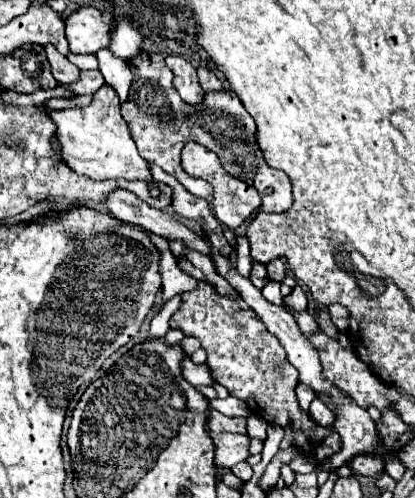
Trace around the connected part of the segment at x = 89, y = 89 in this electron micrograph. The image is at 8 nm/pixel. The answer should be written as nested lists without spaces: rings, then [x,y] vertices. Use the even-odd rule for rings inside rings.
[[[80,71],[80,79],[76,81],[76,85],[64,85],[64,87],[76,95],[88,95],[94,94],[105,84],[100,71]]]

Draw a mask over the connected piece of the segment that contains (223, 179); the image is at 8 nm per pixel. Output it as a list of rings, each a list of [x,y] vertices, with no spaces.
[[[188,141],[184,145],[184,153],[182,153],[182,167],[184,167],[184,171],[188,171],[188,175],[206,179],[214,187],[214,195],[212,195],[212,201],[210,201],[210,209],[214,211],[214,215],[218,217],[220,223],[226,223],[228,225],[228,229],[234,229],[234,227],[242,225],[260,207],[260,195],[258,195],[258,191],[252,189],[250,185],[246,185],[244,181],[232,177],[222,167],[218,155],[212,153],[210,149],[206,149],[206,147],[202,147],[202,145],[194,143],[194,141]]]

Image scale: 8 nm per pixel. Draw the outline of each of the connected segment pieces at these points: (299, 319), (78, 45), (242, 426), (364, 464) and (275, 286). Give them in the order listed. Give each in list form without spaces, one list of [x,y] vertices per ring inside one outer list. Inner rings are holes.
[[[292,313],[294,315],[294,319],[296,319],[296,323],[300,325],[300,329],[302,329],[302,333],[304,335],[316,335],[318,331],[320,331],[320,327],[318,327],[318,323],[314,321],[314,317],[310,315],[310,313]]]
[[[92,5],[78,7],[66,17],[66,37],[72,53],[96,53],[110,41],[110,27]]]
[[[210,411],[208,429],[212,433],[238,433],[246,435],[246,417],[226,417],[218,411]]]
[[[358,455],[352,459],[350,463],[352,471],[356,475],[368,475],[368,477],[376,477],[384,471],[384,461],[380,457],[374,455]]]
[[[268,281],[268,285],[262,289],[264,297],[266,297],[268,301],[274,301],[276,305],[282,305],[282,297],[280,297],[280,285],[282,285],[282,283],[278,283],[278,281]]]

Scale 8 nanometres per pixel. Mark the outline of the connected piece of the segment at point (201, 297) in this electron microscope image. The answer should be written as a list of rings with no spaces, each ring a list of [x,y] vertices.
[[[198,283],[198,287],[190,293],[182,293],[182,307],[172,315],[170,327],[178,327],[184,331],[184,335],[194,335],[200,339],[202,349],[208,353],[208,367],[214,375],[214,379],[230,389],[230,395],[246,401],[250,411],[258,417],[262,417],[268,423],[276,423],[282,429],[292,427],[292,445],[308,459],[316,461],[316,465],[326,463],[332,455],[340,453],[340,437],[334,429],[326,429],[312,421],[308,411],[304,411],[296,401],[295,387],[298,384],[298,371],[287,359],[287,354],[280,341],[264,327],[264,323],[256,317],[256,313],[244,303],[234,301],[228,297],[222,297],[216,293],[216,289],[208,283]]]

